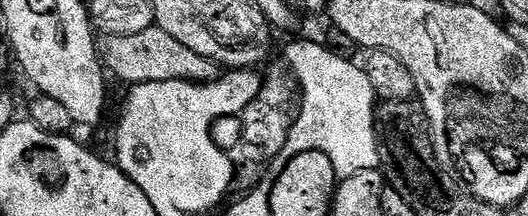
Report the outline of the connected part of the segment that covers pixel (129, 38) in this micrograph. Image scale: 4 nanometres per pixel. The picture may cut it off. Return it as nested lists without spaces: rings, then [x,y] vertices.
[[[153,26],[148,30],[143,30],[142,34],[135,35],[101,35],[98,40],[98,51],[100,63],[104,65],[109,73],[112,72],[120,80],[125,80],[125,85],[145,84],[146,82],[170,82],[171,80],[185,80],[191,84],[201,82],[211,82],[221,75],[221,65],[215,64],[210,58],[202,58],[202,54],[194,54],[190,46],[182,46],[182,42],[177,42],[171,34],[166,34],[166,30]]]

